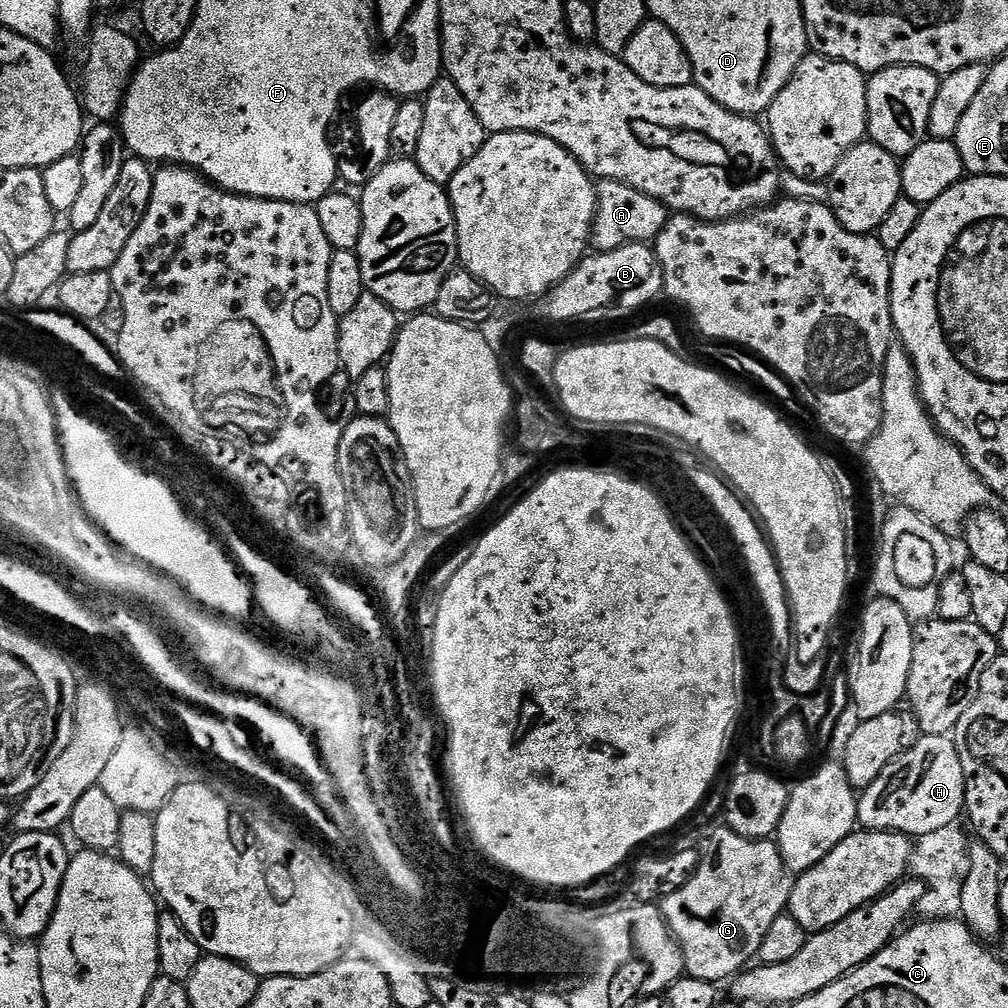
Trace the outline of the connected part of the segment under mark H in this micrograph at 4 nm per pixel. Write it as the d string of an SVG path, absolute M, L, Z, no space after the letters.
M921 735L919 739L916 745L913 743L894 762L890 762L890 766L886 766L886 770L874 778L871 786L859 793L856 818L861 829L869 832L900 832L909 838L919 838L960 820L960 812L962 816L965 811L964 771L962 758L958 758L955 739L951 735Z

